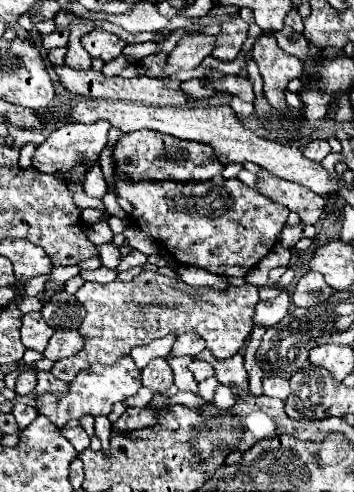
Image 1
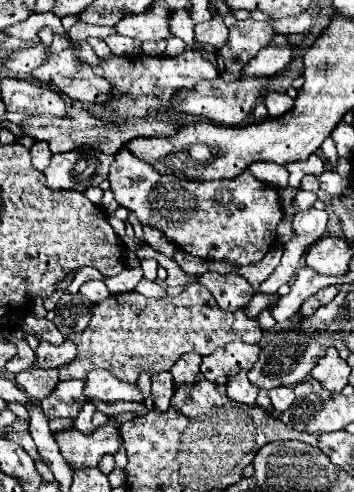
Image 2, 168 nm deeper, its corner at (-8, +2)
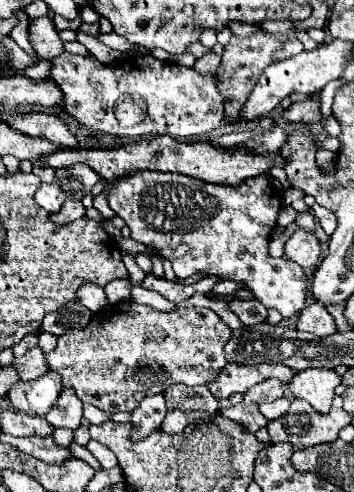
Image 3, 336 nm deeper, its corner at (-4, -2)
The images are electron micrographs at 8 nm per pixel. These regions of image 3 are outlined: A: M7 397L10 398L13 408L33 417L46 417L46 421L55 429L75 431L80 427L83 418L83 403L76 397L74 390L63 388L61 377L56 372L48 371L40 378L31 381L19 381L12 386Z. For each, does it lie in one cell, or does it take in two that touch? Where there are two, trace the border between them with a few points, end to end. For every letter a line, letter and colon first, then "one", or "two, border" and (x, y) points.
A: two, border (63, 388), (55, 402), (45, 416)

